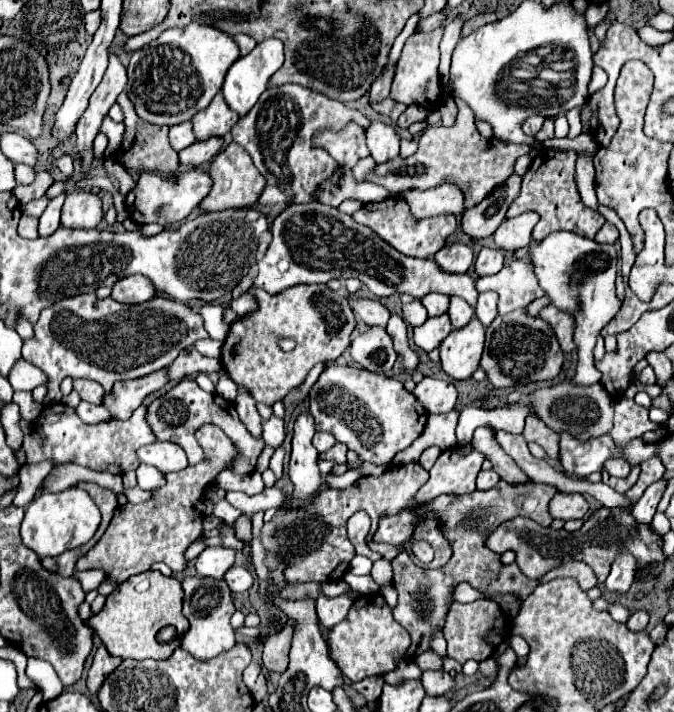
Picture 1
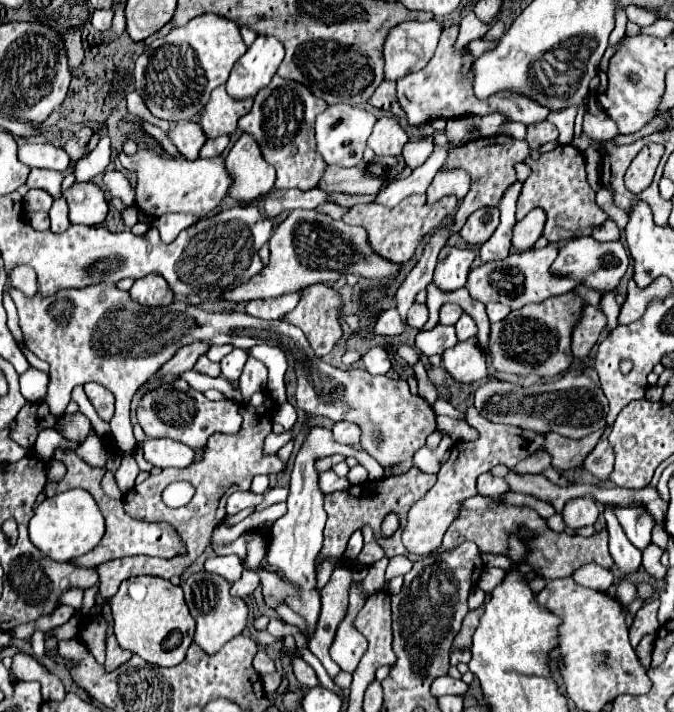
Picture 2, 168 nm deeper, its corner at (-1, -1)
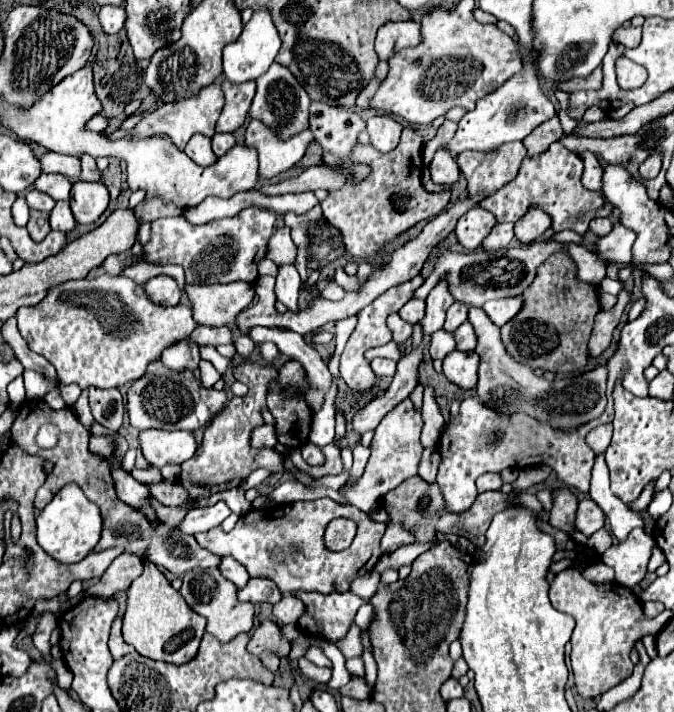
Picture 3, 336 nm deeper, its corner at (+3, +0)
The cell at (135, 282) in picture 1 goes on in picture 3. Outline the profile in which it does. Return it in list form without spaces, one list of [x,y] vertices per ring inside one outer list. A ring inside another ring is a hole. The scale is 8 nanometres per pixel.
[[[157,276],[147,280],[145,292],[149,298],[153,298],[153,302],[161,306],[175,306],[179,304],[179,298],[181,298],[181,290],[171,276]]]

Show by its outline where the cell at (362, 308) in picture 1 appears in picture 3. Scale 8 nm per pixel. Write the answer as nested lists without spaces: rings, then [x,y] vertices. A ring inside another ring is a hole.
[[[391,314],[391,316],[387,318],[387,324],[389,324],[389,330],[393,332],[393,340],[395,340],[397,344],[407,342],[407,340],[411,338],[411,334],[413,334],[413,324],[405,322],[399,314]]]

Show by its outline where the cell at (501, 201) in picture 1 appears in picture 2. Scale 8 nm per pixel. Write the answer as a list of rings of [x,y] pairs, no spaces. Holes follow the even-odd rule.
[[[481,207],[467,219],[467,223],[459,231],[459,235],[469,245],[483,245],[493,235],[497,225],[499,225],[497,207]]]

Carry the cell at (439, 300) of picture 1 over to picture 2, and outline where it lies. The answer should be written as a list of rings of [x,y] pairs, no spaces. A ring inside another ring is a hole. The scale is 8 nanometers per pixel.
[[[445,303],[441,309],[439,309],[439,323],[443,325],[455,325],[457,319],[461,317],[463,309],[457,307],[455,303]]]

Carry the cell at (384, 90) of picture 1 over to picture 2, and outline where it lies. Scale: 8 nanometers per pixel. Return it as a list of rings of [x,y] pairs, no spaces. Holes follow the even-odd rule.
[[[405,21],[393,27],[387,35],[385,55],[385,79],[397,81],[407,73],[419,71],[431,59],[443,27],[439,21]]]

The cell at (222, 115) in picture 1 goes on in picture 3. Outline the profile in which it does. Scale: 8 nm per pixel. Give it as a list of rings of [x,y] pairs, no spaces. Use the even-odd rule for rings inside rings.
[[[223,80],[225,106],[217,120],[217,132],[235,132],[239,126],[243,126],[251,100],[255,96],[255,88],[255,82],[229,84],[227,80]]]

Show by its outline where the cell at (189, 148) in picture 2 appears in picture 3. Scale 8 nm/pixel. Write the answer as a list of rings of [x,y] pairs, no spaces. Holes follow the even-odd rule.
[[[195,134],[189,140],[189,144],[185,148],[185,154],[199,166],[211,166],[213,162],[217,162],[217,156],[211,150],[211,138],[201,136],[201,134]]]

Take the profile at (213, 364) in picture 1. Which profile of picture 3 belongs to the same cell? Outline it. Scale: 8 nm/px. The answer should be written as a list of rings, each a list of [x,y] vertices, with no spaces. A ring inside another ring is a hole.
[[[199,362],[199,370],[201,370],[201,384],[203,388],[213,388],[213,384],[221,378],[221,374],[213,368],[211,362]]]

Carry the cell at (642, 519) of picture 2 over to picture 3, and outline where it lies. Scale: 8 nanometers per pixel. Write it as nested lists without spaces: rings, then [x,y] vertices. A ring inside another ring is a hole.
[[[643,528],[631,530],[623,544],[611,546],[601,560],[615,570],[615,582],[633,588],[641,584],[647,574],[647,562],[655,548],[653,536],[645,534]]]

